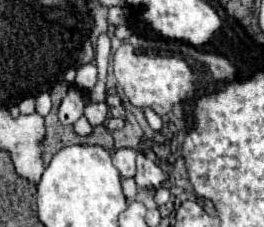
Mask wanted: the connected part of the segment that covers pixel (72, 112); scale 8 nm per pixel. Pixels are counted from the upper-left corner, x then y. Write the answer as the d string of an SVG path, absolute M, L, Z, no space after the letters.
M70 86L68 94L64 96L60 108L58 108L58 118L62 124L74 124L84 112L84 100L82 92L76 86Z

